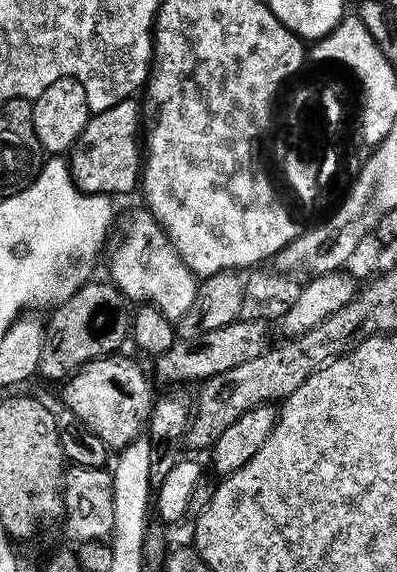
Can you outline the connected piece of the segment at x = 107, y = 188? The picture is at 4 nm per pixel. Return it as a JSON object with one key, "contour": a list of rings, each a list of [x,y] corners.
{"contour":[[[121,101],[116,107],[91,116],[84,135],[80,135],[73,147],[74,161],[69,162],[81,193],[121,199],[137,185],[139,188],[144,177],[144,121],[142,125],[142,109],[136,102]]]}

